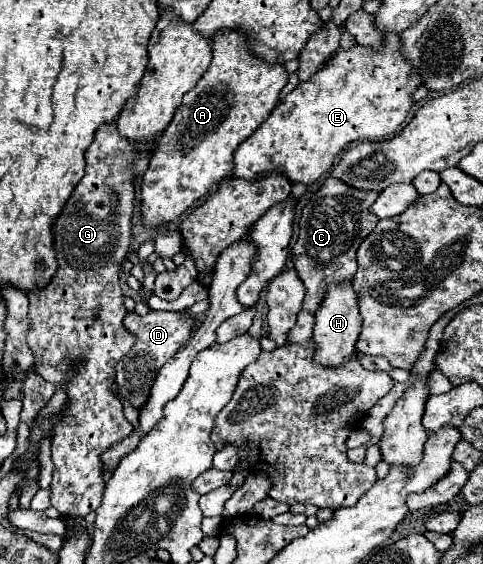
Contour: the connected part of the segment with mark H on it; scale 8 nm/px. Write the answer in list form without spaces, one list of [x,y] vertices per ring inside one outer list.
[[[331,285],[327,291],[327,301],[323,301],[323,309],[315,313],[315,327],[313,327],[313,343],[315,343],[315,355],[313,361],[323,367],[341,367],[347,361],[355,357],[355,341],[359,337],[361,329],[361,317],[359,317],[359,305],[353,291],[353,285]]]

